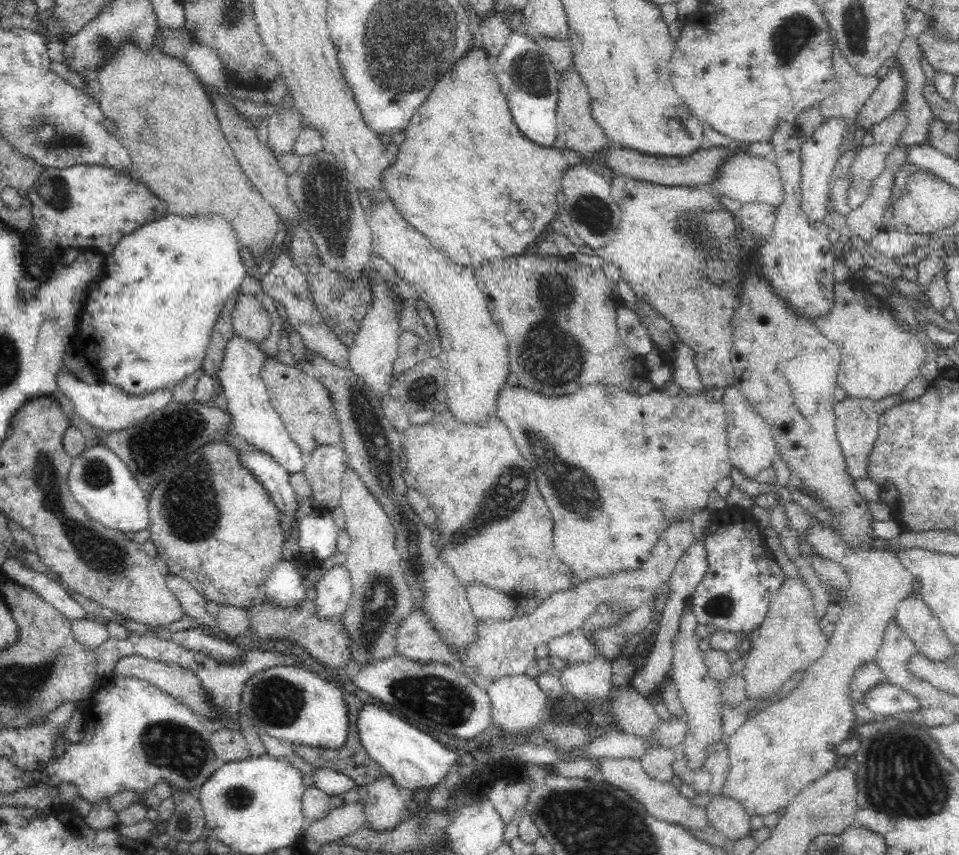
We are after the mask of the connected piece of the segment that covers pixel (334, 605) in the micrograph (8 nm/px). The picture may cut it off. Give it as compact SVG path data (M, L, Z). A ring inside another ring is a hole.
M345 565L334 566L324 572L323 578L315 584L316 599L314 615L323 621L339 620L346 610L352 592L350 575Z

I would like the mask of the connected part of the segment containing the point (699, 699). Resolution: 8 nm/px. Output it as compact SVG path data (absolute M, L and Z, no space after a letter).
M689 605L684 606L681 611L678 632L673 638L673 659L669 673L672 682L678 689L678 697L684 707L687 721L687 734L682 742L683 758L686 760L688 769L699 771L704 764L710 760L711 748L720 741L726 741L724 734L725 699L723 686L709 675L707 666L704 664L704 655L700 648L701 638L696 635L695 630L699 622L697 616Z

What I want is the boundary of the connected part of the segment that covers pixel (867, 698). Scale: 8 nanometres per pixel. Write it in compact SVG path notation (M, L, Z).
M882 681L873 686L868 693L862 693L862 704L874 714L894 714L894 712L918 712L919 705L911 694L901 690L900 687Z

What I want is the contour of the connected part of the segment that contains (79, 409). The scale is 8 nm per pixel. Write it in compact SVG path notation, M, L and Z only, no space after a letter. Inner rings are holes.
M66 370L58 373L57 383L57 388L62 390L73 402L77 414L93 427L104 430L106 434L130 428L136 423L146 420L150 414L166 408L166 405L173 401L172 391L166 389L148 393L143 397L130 397L118 390L118 387L114 388L108 383L90 385L83 383L72 373L66 373Z

